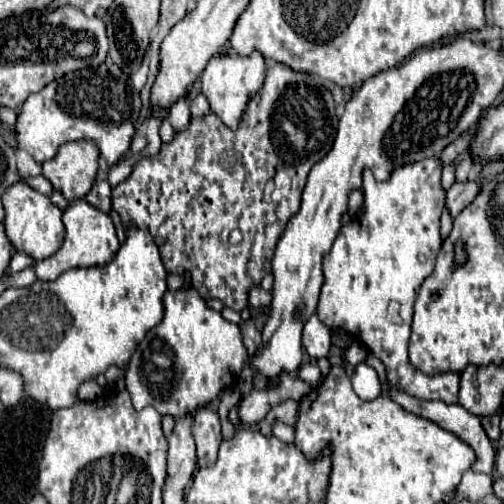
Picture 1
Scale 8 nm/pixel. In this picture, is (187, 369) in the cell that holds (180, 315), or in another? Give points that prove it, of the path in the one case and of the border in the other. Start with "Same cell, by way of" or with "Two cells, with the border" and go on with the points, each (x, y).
Same cell, by way of (184, 342)

